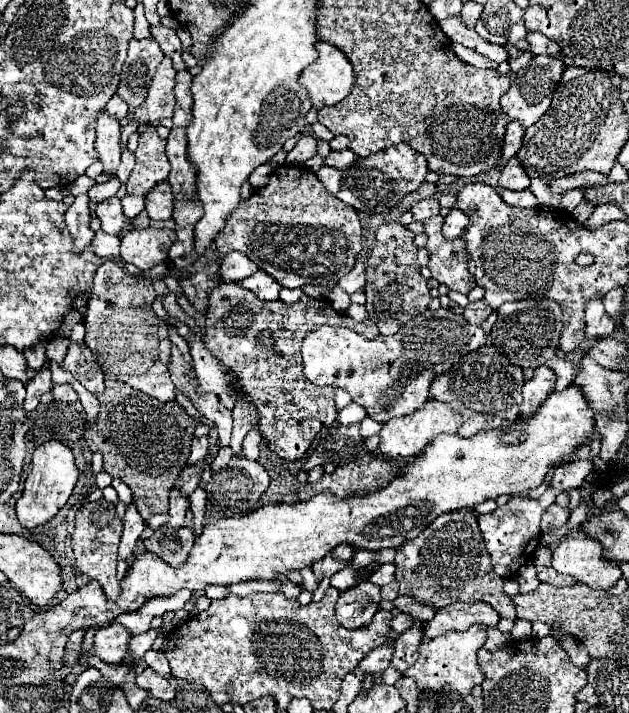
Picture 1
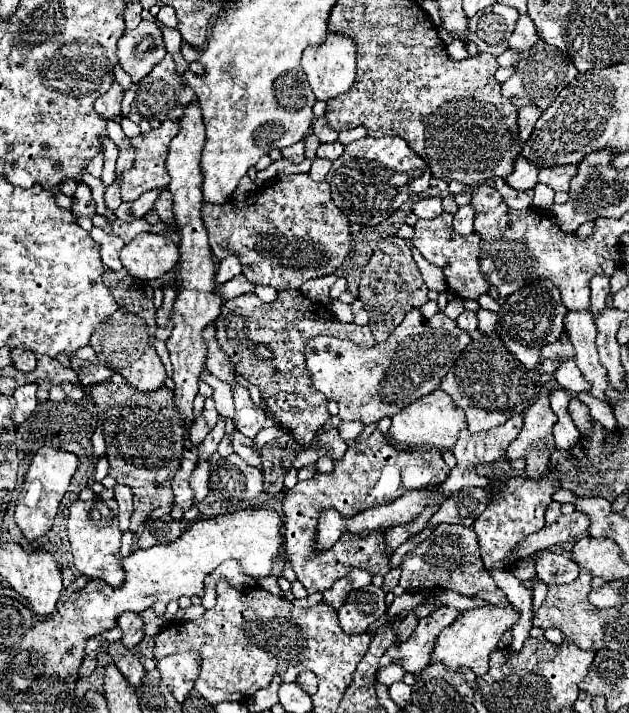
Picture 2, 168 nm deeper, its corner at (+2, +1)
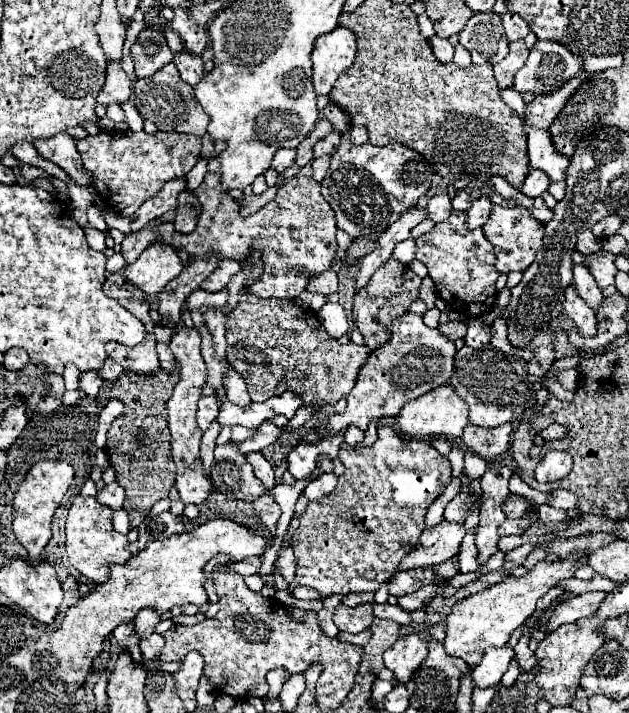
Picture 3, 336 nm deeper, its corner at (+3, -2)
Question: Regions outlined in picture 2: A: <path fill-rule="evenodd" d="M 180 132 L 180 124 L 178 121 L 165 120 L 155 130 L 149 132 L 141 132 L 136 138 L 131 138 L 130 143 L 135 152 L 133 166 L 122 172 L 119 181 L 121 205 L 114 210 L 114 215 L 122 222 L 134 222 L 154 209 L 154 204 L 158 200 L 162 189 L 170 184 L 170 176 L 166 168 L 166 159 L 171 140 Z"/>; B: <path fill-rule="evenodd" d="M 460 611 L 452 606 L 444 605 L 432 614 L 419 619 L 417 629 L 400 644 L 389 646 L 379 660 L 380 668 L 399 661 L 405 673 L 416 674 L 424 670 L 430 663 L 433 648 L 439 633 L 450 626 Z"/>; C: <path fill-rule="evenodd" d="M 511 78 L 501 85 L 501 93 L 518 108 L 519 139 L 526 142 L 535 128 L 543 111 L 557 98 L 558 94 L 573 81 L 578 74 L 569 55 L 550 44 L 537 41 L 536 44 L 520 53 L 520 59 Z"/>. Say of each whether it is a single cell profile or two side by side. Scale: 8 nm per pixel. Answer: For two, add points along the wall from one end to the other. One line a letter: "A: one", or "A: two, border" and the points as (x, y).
A: two, border (161, 189), (148, 189), (134, 200), (122, 202)
B: one
C: two, border (518, 109), (531, 102), (543, 110)

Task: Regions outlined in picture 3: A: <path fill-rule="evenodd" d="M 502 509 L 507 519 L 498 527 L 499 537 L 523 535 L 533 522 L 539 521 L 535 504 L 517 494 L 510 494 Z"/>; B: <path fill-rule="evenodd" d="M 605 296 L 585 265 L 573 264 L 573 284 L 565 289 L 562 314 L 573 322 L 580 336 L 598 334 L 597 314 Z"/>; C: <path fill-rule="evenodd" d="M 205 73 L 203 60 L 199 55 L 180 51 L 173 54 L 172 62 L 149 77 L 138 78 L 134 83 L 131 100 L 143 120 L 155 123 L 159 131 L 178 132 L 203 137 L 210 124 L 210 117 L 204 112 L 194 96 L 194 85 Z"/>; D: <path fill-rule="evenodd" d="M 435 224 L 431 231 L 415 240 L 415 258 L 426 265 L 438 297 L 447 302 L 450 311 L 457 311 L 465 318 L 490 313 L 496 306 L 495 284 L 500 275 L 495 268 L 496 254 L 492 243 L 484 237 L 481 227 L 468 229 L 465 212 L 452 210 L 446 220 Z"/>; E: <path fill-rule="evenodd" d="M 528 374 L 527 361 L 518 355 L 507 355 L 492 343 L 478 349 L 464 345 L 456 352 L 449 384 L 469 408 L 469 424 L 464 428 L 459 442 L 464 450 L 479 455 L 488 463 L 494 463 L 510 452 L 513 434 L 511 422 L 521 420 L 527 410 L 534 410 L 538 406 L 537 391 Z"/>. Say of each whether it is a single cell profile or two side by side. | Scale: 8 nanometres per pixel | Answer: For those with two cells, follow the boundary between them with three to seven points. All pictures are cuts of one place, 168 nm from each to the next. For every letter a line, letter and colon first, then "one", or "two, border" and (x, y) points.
A: two, border (535, 511), (533, 510), (521, 517), (507, 518)
B: two, border (573, 284), (577, 294), (596, 314)
C: two, border (172, 61), (179, 76), (192, 88)
D: one
E: two, border (510, 422), (504, 422), (493, 427), (469, 424)

